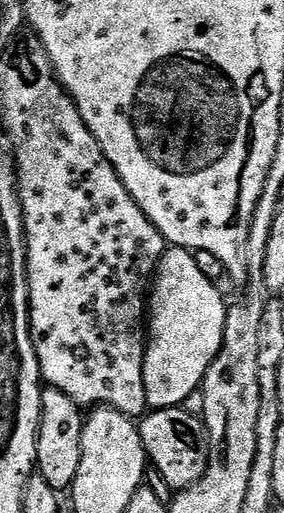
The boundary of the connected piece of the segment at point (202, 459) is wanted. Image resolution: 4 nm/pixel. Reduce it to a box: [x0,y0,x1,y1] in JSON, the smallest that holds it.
[138,408,209,490]

